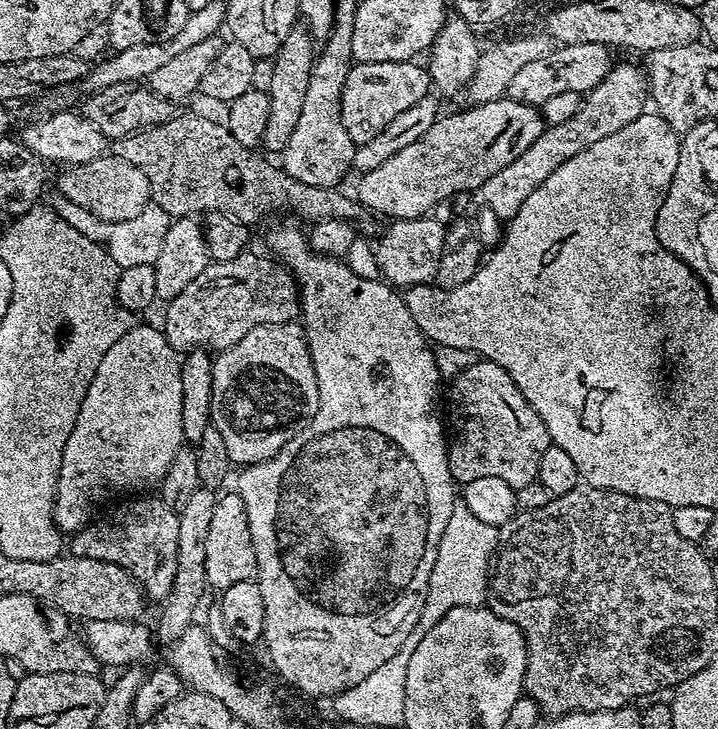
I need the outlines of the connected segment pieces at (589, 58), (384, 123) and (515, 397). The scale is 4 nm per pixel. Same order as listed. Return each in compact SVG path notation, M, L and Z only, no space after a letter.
M566 44L557 47L546 58L530 62L510 82L507 99L523 104L541 106L547 100L567 91L589 92L598 82L606 78L608 69L613 67L609 49L603 44Z
M387 60L369 64L353 63L342 90L340 113L352 141L359 146L385 132L398 114L410 110L418 98L429 95L429 92L428 69L421 65L419 68L416 62Z
M480 358L469 368L459 369L451 384L450 428L460 432L460 436L451 437L448 450L453 477L460 482L474 478L502 478L502 482L517 490L537 480L542 454L546 454L552 439L546 430L546 422L542 422L538 410L534 410L522 390L518 390L514 378L493 360Z

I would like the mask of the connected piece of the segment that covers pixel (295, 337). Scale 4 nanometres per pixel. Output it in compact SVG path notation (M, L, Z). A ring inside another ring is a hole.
M299 323L258 326L215 359L212 391L214 426L226 441L233 465L274 458L318 414L320 387L316 357Z

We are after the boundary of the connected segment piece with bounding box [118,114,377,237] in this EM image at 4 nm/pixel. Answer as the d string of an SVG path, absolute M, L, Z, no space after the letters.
M176 114L165 124L125 136L119 141L118 154L146 174L152 184L151 199L171 218L195 217L200 214L196 212L225 212L246 225L255 226L281 208L305 220L308 226L321 224L324 220L344 220L361 233L377 235L373 217L359 199L352 197L351 200L336 188L306 186L293 176L282 175L277 165L276 169L270 161L255 156L257 153L253 149L242 146L242 142L230 134L227 123L221 121L219 124L204 116Z

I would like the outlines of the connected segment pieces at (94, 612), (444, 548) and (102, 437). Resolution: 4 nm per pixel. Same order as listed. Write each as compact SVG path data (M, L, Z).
M61 554L46 562L22 560L22 592L69 616L89 620L136 620L146 593L139 580L114 562Z
M458 506L446 528L446 534L438 548L438 558L434 562L432 577L428 583L426 606L420 615L421 633L428 632L450 610L458 606L485 603L484 595L490 592L490 569L498 551L497 525L488 524L478 518L470 509Z
M129 327L128 332L110 346L94 374L86 398L80 404L76 425L64 447L64 467L56 486L54 509L56 525L61 533L79 532L93 515L92 503L102 499L107 492L136 494L139 488L159 485L164 479L166 470L170 470L170 464L185 443L181 367L177 349L159 327Z

